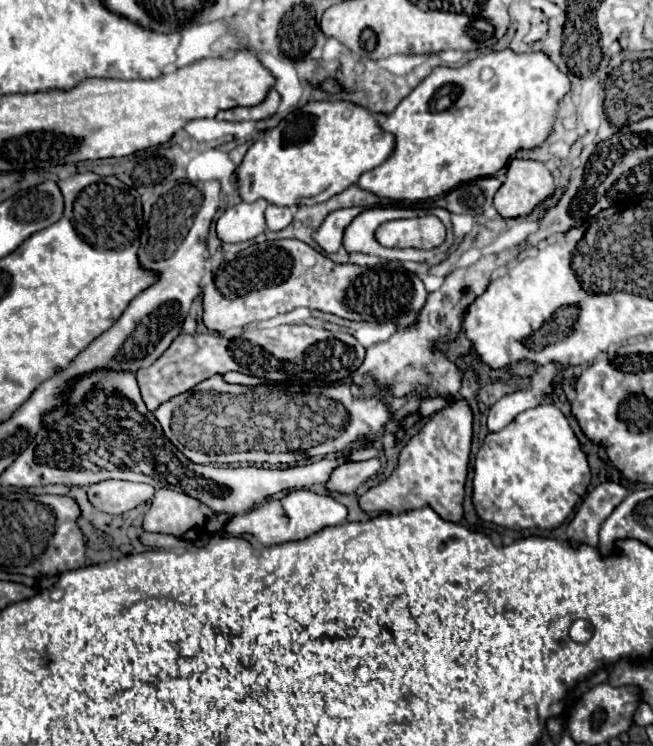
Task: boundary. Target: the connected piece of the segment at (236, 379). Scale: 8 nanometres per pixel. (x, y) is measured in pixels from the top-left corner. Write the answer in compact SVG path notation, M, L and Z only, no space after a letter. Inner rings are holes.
M227 372L227 374L223 376L223 380L227 380L229 384L240 384L246 386L257 386L261 384L267 384L267 380L263 378L247 376L247 374L241 374L241 372Z

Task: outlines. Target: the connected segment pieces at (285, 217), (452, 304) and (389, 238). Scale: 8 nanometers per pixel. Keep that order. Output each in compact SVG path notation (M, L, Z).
M269 204L267 210L265 210L265 218L267 218L267 230L283 230L291 224L293 220L293 214L289 208L283 208L283 206L275 206L275 204Z
M505 252L481 256L479 262L475 262L473 266L451 272L445 278L443 286L437 292L431 292L427 296L427 302L419 312L419 320L411 324L411 328L401 328L401 330L397 328L397 332L389 340L377 342L367 348L365 360L361 368L357 370L357 374L363 376L365 372L371 372L375 380L389 386L393 396L407 396L409 392L421 390L421 386L427 386L429 396L445 396L445 394L455 396L461 386L463 374L443 354L433 352L433 346L435 346L435 340L443 336L453 338L461 330L463 312L479 294L483 294L483 290L487 288L491 280L491 272L501 264L501 258L505 258Z
M437 216L383 222L375 238L387 248L435 248L445 240L445 226Z

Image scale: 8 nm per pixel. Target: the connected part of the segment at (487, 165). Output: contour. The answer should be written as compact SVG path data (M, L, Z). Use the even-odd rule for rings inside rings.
M499 50L499 52L489 52L489 54L483 54L483 56L477 56L473 60L469 60L467 64L459 66L459 68L435 68L381 124L381 128L385 132L391 132L395 134L397 138L397 146L395 146L395 152L389 156L387 162L383 162L381 166L365 172L357 186L363 188L363 190L369 190L377 196L383 196L383 198L391 198L391 200L409 200L409 202L417 202L417 200L429 200L429 198L435 198L435 196L441 196L441 194L447 194L449 190L453 190L457 184L461 182L467 182L467 180L475 180L475 178L485 178L485 176L493 176L497 170L501 170L507 160L521 148L537 148L541 146L553 132L553 122L555 122L555 114L557 114L557 108L559 108L559 102L563 100L563 96L571 90L571 82L567 80L567 74L561 72L555 62L543 54L543 52L523 52L523 54L517 54L513 50Z

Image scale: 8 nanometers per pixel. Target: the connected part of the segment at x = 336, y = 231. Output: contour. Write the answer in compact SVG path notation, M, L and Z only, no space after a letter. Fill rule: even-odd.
M341 208L335 210L331 214L327 214L327 218L323 220L323 224L315 230L313 238L315 242L325 250L325 252L337 252L343 240L343 230L347 228L347 224L361 214L363 208Z

